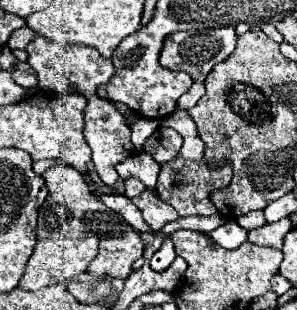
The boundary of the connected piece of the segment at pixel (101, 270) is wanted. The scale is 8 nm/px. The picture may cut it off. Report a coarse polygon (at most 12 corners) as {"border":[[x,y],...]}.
{"border":[[139,230],[103,238],[87,272],[127,278],[143,256]]}

